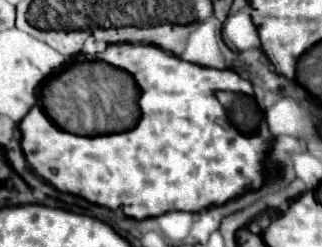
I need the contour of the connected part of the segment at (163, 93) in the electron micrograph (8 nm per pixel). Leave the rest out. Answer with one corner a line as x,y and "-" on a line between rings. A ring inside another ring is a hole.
107,45
107,49
97,55
97,59
119,67
133,75
141,95
139,109
141,117
137,127
97,137
77,137
65,133
55,127
54,122
45,117
41,103
31,107
31,111
19,123
19,131
23,135
21,149
29,167
51,183
55,189
63,193
71,193
87,199
89,203
121,209
131,219
143,221
149,217
157,217
167,211
199,211
211,205
223,205
233,197
239,197
245,189
259,189
263,183
261,177
261,161
265,161
265,149
271,145
271,133
263,131
263,135
243,135
237,131
233,123
229,123
225,107
215,99
213,91
235,91
235,93
253,93
249,81
241,79
231,69
211,69
181,61
179,57
165,53
155,45

